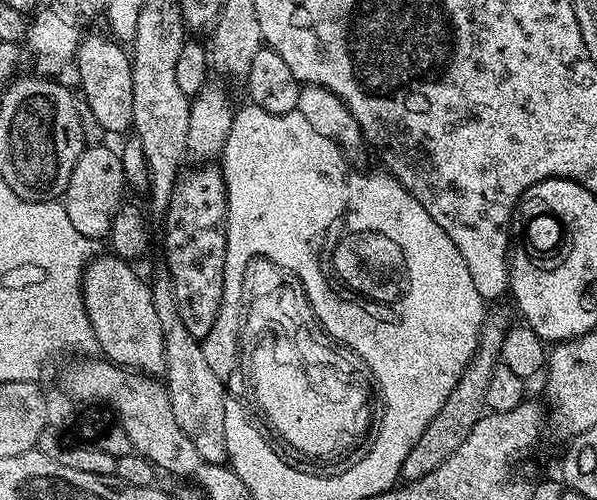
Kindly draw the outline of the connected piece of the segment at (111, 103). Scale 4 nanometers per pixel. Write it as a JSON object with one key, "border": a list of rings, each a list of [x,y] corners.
{"border":[[[92,34],[83,37],[76,55],[78,82],[82,85],[80,97],[88,100],[88,108],[92,108],[96,121],[100,123],[100,128],[106,130],[107,135],[125,135],[133,124],[131,55],[127,47],[119,44],[113,37],[101,38],[98,34]]]}

